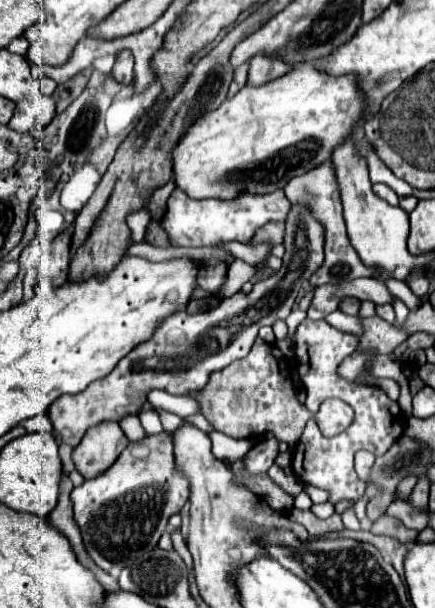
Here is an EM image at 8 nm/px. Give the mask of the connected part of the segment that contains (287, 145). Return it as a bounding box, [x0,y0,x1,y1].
[172,62,366,200]

